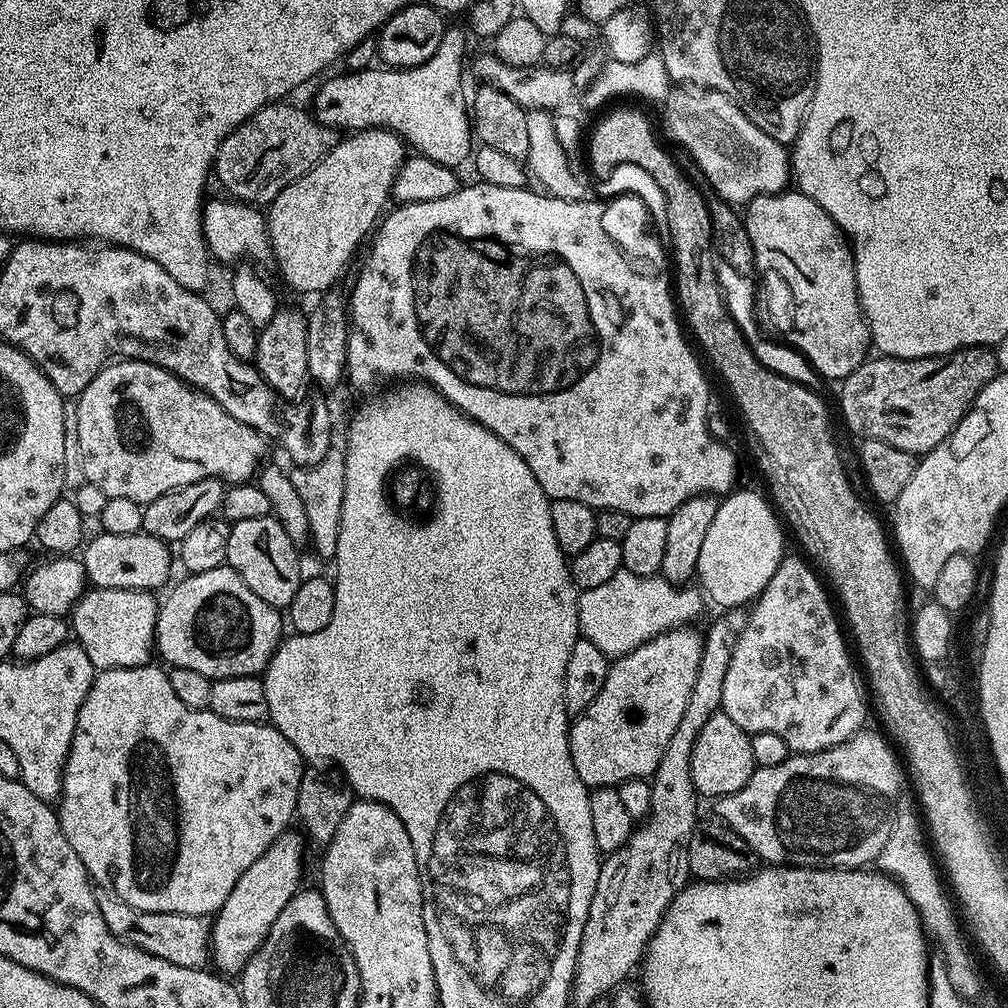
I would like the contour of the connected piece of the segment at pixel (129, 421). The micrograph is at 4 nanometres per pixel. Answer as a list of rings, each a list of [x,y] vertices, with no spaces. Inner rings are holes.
[[[120,358],[115,362],[105,364],[100,369],[100,373],[88,383],[86,390],[80,393],[76,400],[76,409],[78,410],[78,450],[80,451],[80,465],[84,471],[85,481],[100,487],[102,494],[106,494],[108,497],[130,498],[130,502],[138,502],[141,506],[145,506],[151,500],[166,494],[168,491],[190,486],[191,483],[200,482],[203,479],[216,477],[229,485],[251,481],[257,475],[257,471],[265,459],[263,456],[266,440],[261,433],[255,432],[254,429],[242,422],[238,422],[238,418],[230,418],[230,414],[226,414],[226,410],[222,410],[222,406],[218,406],[218,402],[214,402],[214,398],[210,398],[205,392],[199,392],[191,384],[187,384],[185,380],[178,379],[174,373],[159,368],[156,364],[147,364],[144,360]]]

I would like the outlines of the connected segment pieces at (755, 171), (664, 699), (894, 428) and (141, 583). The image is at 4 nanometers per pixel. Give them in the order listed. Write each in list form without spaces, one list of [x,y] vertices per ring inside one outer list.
[[[673,91],[663,105],[668,132],[679,147],[690,152],[717,195],[733,206],[744,206],[754,198],[789,187],[793,179],[792,162],[785,145],[754,126],[748,115],[721,92],[680,91],[684,92]]]
[[[695,627],[669,628],[638,650],[611,661],[598,698],[575,717],[568,730],[570,758],[578,778],[589,789],[610,788],[630,779],[643,781],[656,773],[666,742],[678,730],[690,689],[698,675],[704,645]]]
[[[985,346],[983,348],[960,348],[956,352],[951,352],[945,356],[931,356],[930,358],[922,358],[921,360],[899,360],[893,356],[882,355],[877,355],[875,357],[876,360],[872,360],[873,358],[865,359],[864,363],[859,364],[839,385],[840,412],[844,415],[844,424],[856,435],[856,438],[886,442],[890,446],[894,446],[903,452],[923,454],[934,450],[938,445],[945,443],[948,437],[952,435],[952,431],[958,426],[960,419],[968,413],[968,408],[974,402],[974,398],[978,398],[982,386],[986,386],[986,382],[990,382],[997,376],[998,367],[996,368],[996,356],[992,352],[995,351],[993,351],[991,347]]]
[[[101,531],[99,535],[93,540],[91,537],[82,548],[82,563],[89,585],[122,590],[157,590],[156,588],[163,589],[169,583],[168,575],[172,572],[172,564],[174,568],[174,552],[168,542],[148,536],[144,531],[134,534]]]

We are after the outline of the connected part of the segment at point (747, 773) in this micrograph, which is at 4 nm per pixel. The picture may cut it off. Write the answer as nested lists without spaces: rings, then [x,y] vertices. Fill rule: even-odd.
[[[723,710],[714,713],[710,722],[702,726],[702,734],[698,734],[698,742],[694,742],[692,751],[692,781],[697,793],[711,798],[734,794],[750,782],[756,769],[751,735],[742,731],[738,722],[733,722]]]

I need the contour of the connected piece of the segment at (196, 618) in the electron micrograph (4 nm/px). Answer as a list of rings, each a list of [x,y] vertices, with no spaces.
[[[221,566],[183,578],[167,589],[168,597],[160,604],[155,651],[159,655],[161,652],[171,667],[198,670],[210,681],[260,676],[280,645],[280,631],[286,628],[281,613],[262,602],[230,567]]]

